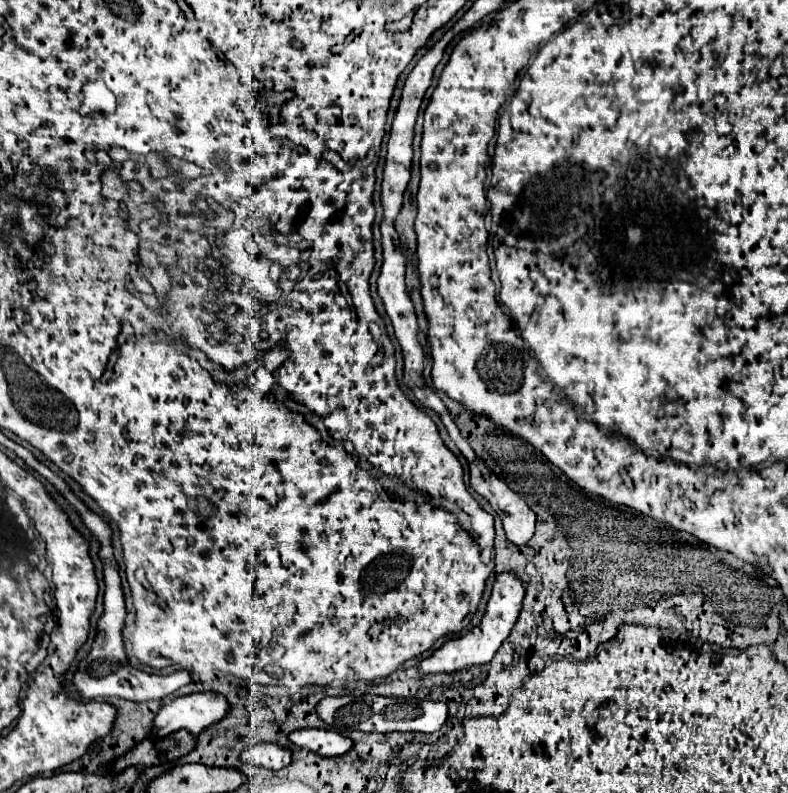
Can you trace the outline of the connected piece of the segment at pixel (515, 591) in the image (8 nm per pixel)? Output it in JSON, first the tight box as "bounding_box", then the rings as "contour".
{"bounding_box":[418,573,524,677],"contour":[[[514,573],[498,575],[482,623],[478,627],[474,627],[470,633],[466,633],[464,637],[446,641],[428,659],[420,661],[418,663],[418,677],[438,675],[438,673],[454,673],[454,671],[462,671],[462,669],[472,667],[472,665],[486,665],[486,663],[490,663],[492,657],[498,653],[500,645],[504,643],[504,639],[510,635],[510,631],[512,631],[512,627],[514,627],[514,623],[516,623],[516,619],[520,615],[522,599],[524,599],[524,585],[522,585],[522,581]]]}

